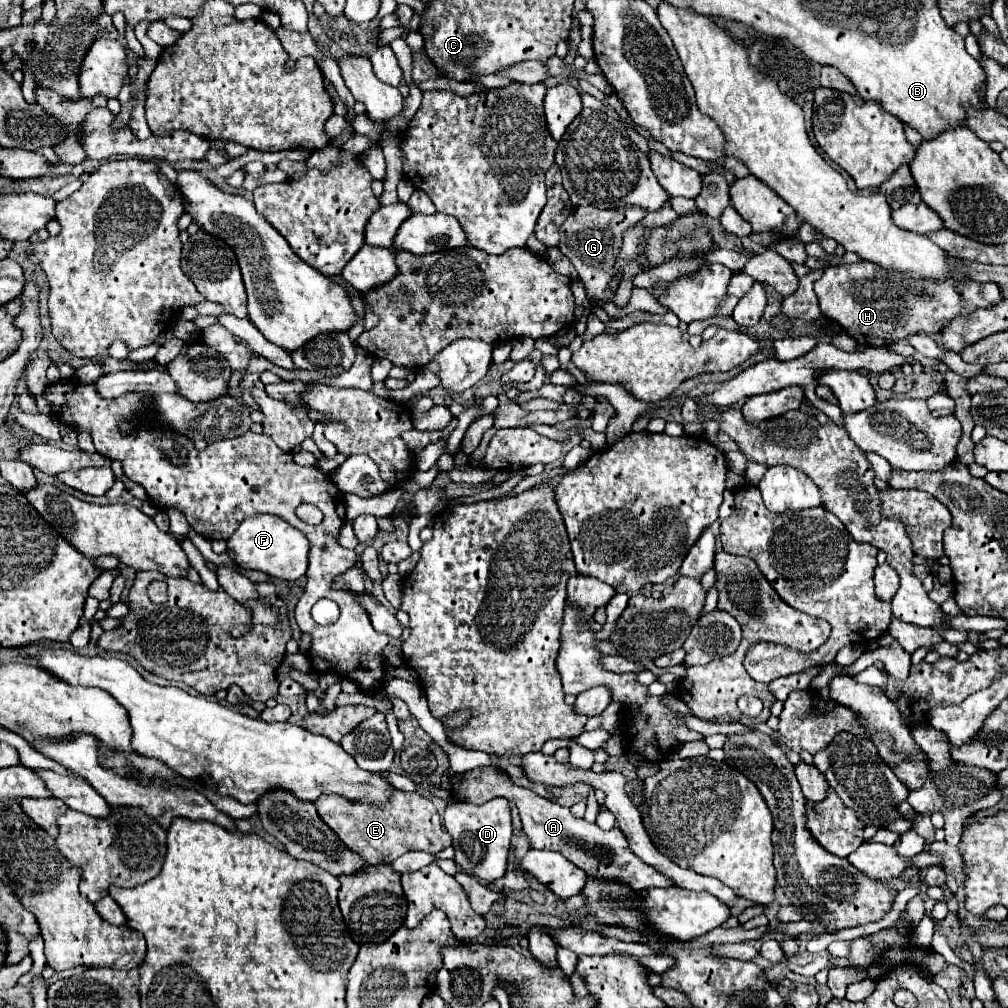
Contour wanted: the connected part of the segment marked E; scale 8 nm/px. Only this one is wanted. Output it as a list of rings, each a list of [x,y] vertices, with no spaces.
[[[394,790],[392,800],[386,806],[368,806],[344,800],[340,796],[320,796],[314,802],[320,818],[338,834],[338,838],[350,848],[356,850],[366,864],[390,864],[398,856],[410,850],[424,850],[430,854],[440,852],[442,848],[452,844],[452,838],[446,830],[442,830],[440,816],[434,804],[416,792]]]

